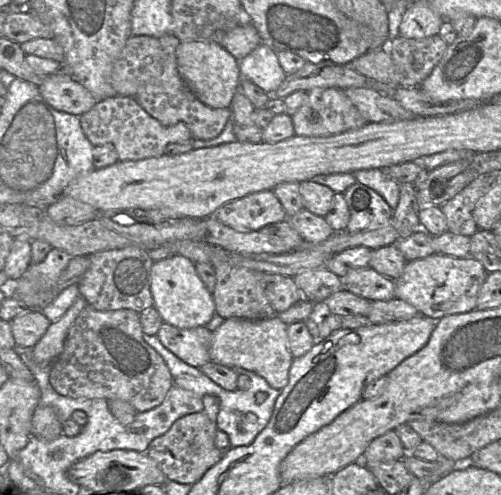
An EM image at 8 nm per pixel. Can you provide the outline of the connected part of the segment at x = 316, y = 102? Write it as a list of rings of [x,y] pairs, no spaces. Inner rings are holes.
[[[317,87],[310,90],[301,107],[292,116],[292,122],[296,135],[308,137],[339,134],[360,128],[368,123],[347,97],[344,90],[335,87]]]

